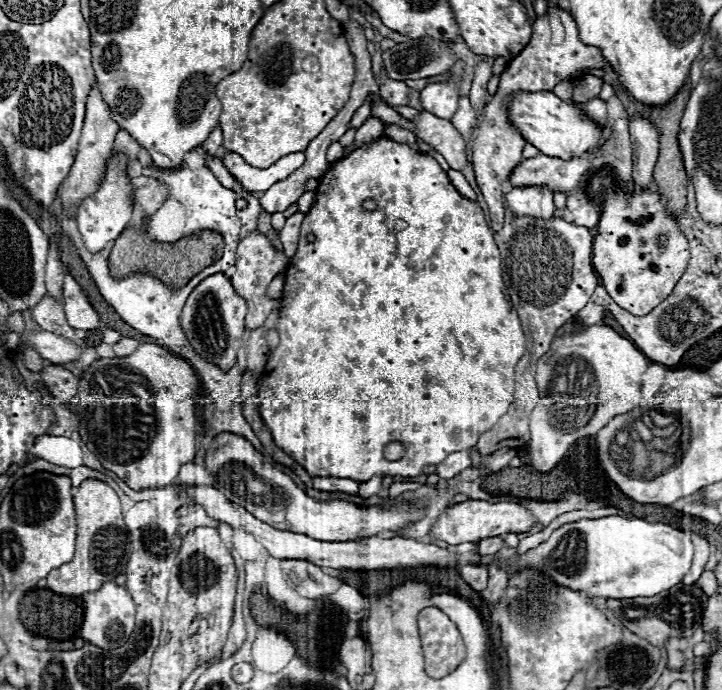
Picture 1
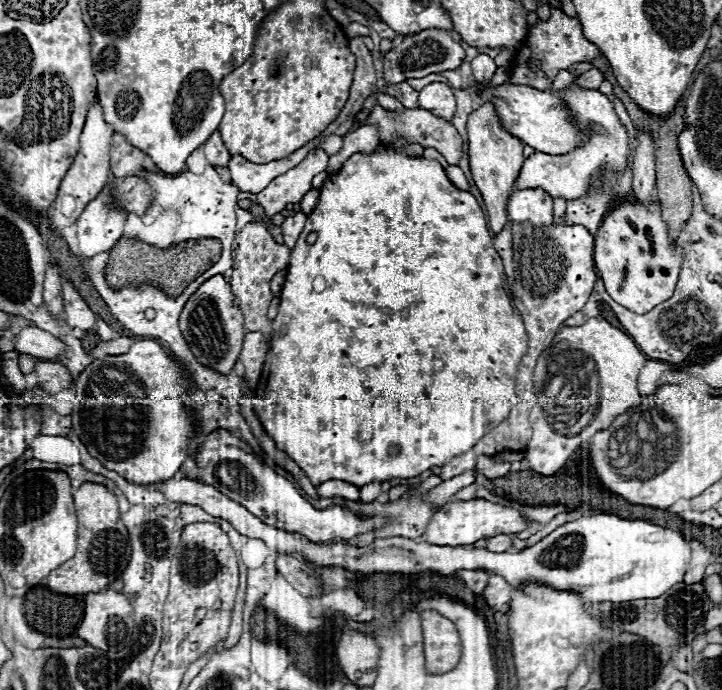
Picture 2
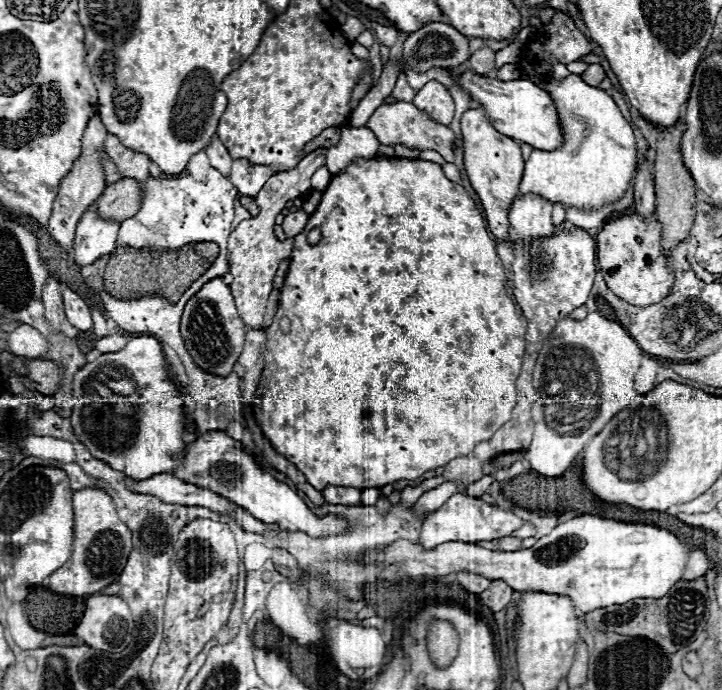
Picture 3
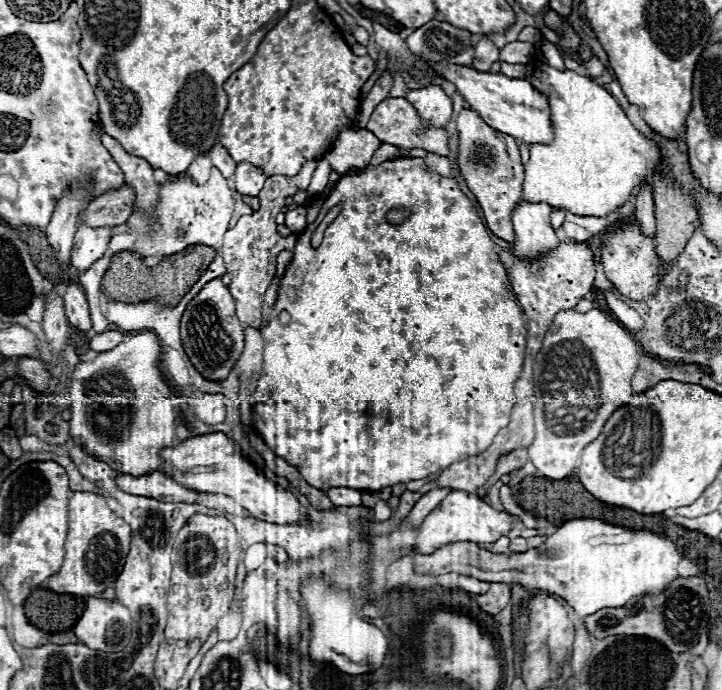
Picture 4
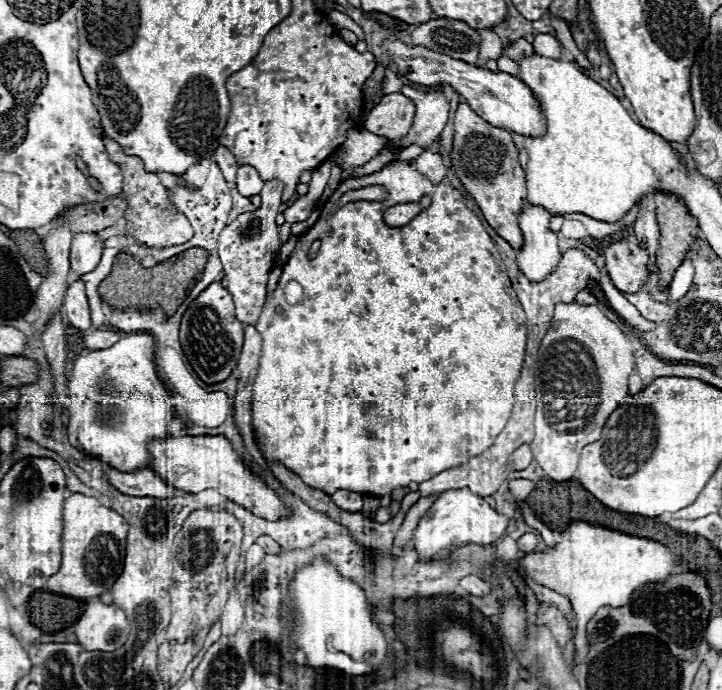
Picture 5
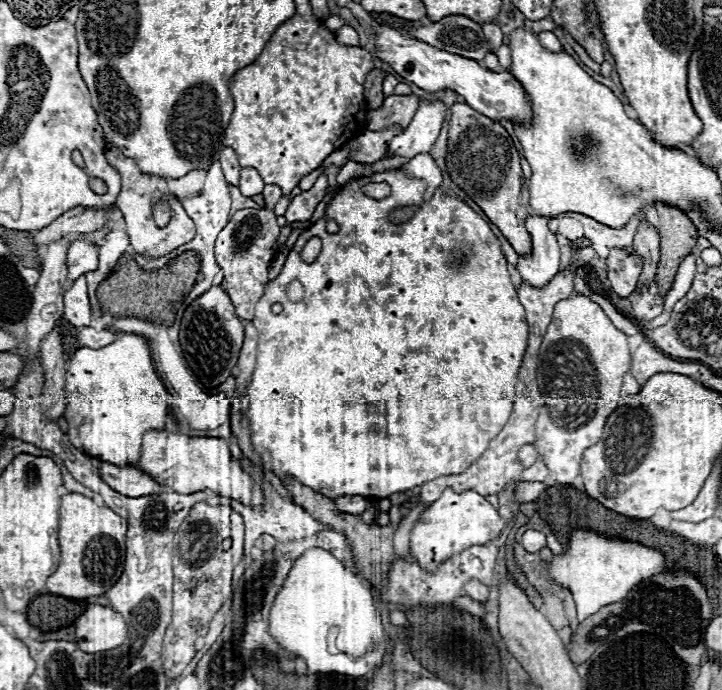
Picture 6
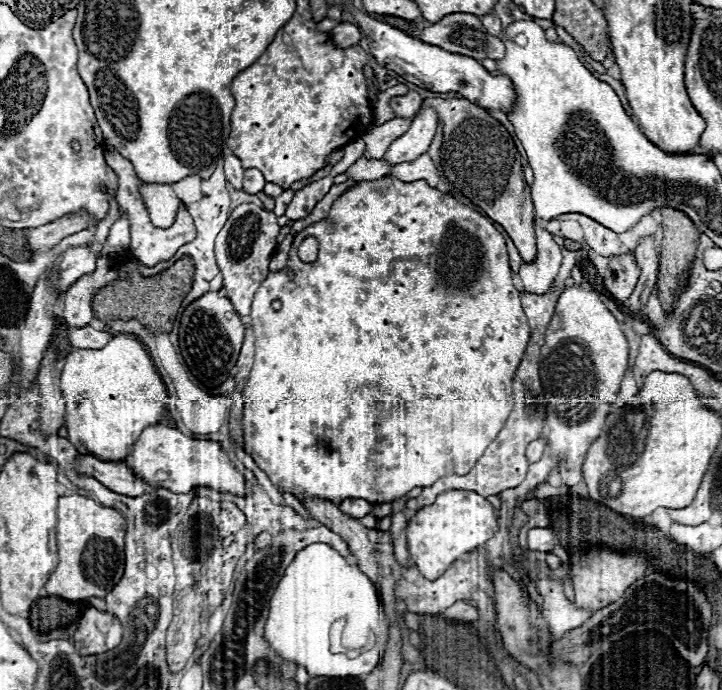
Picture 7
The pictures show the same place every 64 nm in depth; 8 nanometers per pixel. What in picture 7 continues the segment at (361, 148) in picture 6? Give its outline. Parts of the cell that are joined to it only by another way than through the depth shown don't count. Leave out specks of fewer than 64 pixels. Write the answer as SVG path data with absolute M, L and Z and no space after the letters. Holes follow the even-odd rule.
M394 118L394 120L380 124L380 126L368 128L368 132L362 136L362 140L366 142L366 150L362 156L380 160L384 156L384 152L388 150L388 144L408 130L408 124L410 124L410 120Z

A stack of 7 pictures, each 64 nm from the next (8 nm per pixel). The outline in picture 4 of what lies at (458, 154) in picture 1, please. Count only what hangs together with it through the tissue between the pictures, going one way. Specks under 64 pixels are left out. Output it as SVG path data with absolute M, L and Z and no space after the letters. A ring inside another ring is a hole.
M386 98L382 100L376 110L372 112L372 118L366 126L366 130L374 132L384 144L394 144L400 148L424 148L426 152L440 154L440 156L450 156L448 150L448 132L446 130L432 130L430 124L424 124L414 110L414 106L406 98Z

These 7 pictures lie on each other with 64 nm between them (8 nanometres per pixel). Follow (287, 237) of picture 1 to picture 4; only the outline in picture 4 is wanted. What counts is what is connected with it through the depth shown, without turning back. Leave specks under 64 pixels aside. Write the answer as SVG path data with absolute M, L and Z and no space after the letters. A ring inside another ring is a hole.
M306 204L296 206L294 210L288 210L284 224L288 226L288 230L290 230L292 234L302 232L302 230L306 228Z

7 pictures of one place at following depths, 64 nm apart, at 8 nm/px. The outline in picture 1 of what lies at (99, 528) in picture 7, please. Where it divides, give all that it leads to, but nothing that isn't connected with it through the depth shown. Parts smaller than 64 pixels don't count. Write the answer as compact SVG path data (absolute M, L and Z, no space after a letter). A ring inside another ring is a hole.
M94 478L84 480L78 492L74 494L74 506L78 522L76 554L70 564L62 564L60 568L48 574L48 590L66 596L82 596L86 592L96 592L104 582L114 580L120 572L124 572L130 556L128 528L122 520L120 498L108 484Z

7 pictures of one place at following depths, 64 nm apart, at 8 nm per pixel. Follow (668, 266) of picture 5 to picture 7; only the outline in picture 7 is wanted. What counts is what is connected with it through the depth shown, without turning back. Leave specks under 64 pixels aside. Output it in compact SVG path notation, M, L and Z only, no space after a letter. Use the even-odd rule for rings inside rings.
M660 208L662 212L662 258L660 258L660 270L658 270L658 292L660 292L660 302L664 306L664 310L674 310L674 294L680 292L680 280L686 276L688 264L694 260L694 252L698 248L698 228L692 224L692 220L688 220L688 216L684 216L684 212L674 210L674 208Z

